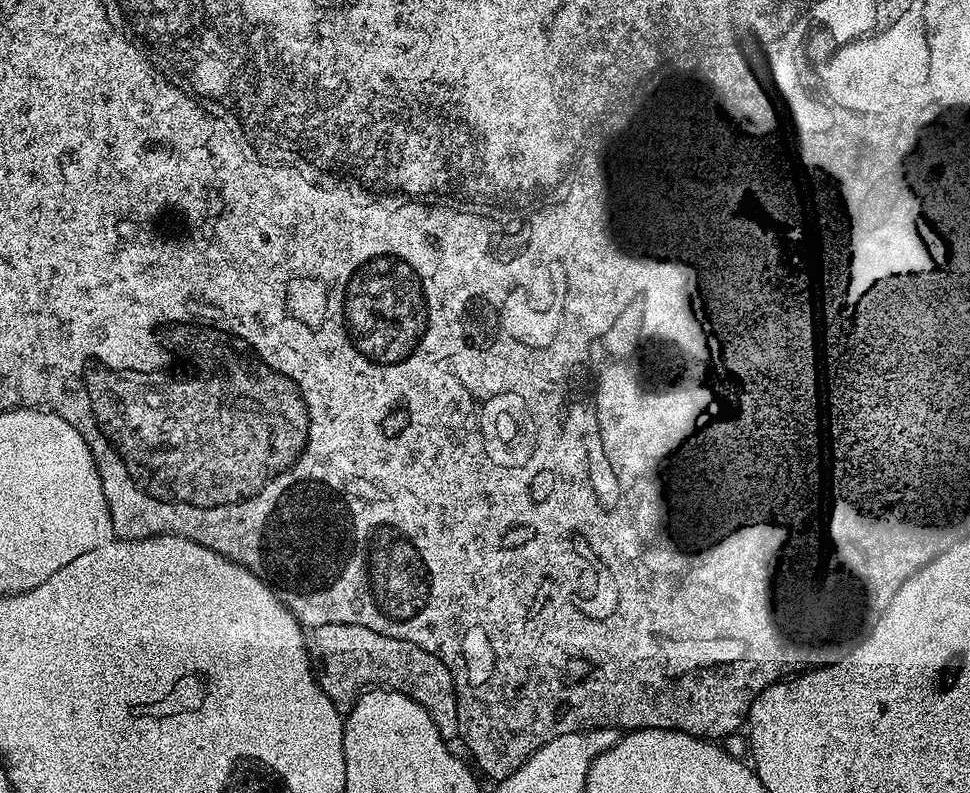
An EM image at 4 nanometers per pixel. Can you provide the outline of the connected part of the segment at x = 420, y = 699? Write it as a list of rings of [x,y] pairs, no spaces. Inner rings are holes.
[[[331,624],[311,629],[307,633],[306,643],[308,657],[312,659],[312,670],[316,673],[316,681],[322,686],[326,698],[330,698],[330,702],[334,702],[338,709],[351,708],[360,693],[379,686],[381,682],[396,684],[396,678],[400,676],[410,676],[408,680],[416,682],[416,688],[408,690],[408,697],[418,702],[418,706],[425,708],[430,704],[434,706],[434,700],[438,702],[440,692],[434,692],[434,686],[444,686],[442,696],[446,700],[444,704],[448,704],[450,710],[456,705],[456,694],[450,694],[450,688],[456,688],[452,672],[437,656],[422,650],[422,646],[414,642],[390,638],[386,634],[374,634],[374,630],[366,630],[366,626]],[[404,662],[408,662],[406,668]]]

